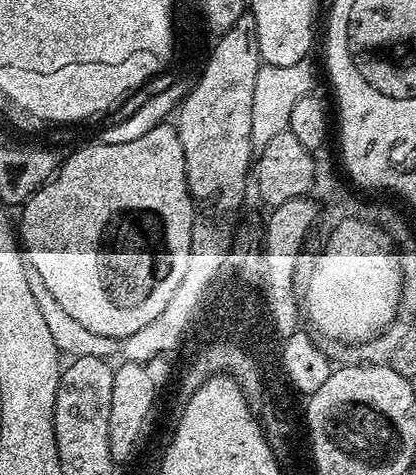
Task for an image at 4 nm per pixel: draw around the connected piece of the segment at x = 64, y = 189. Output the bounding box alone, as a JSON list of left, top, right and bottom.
[17,121,197,341]

